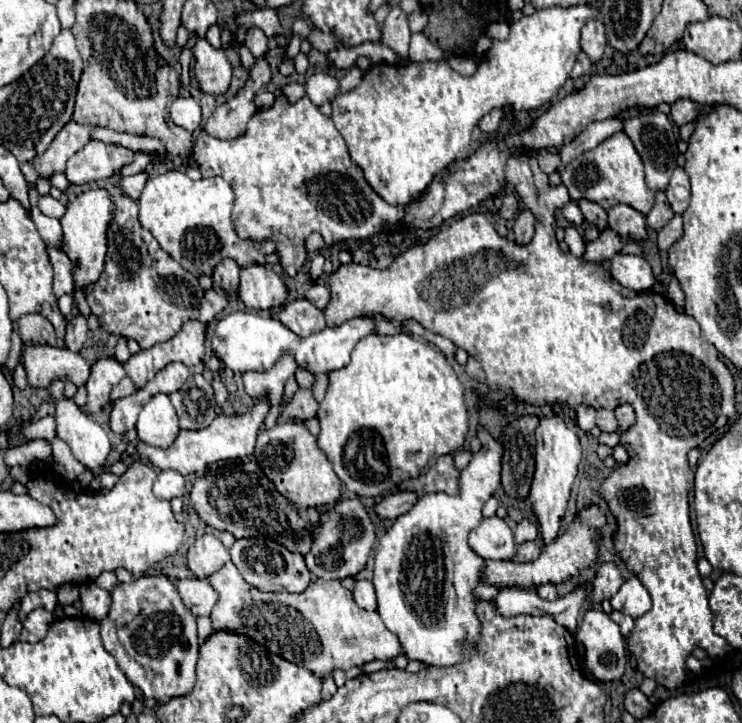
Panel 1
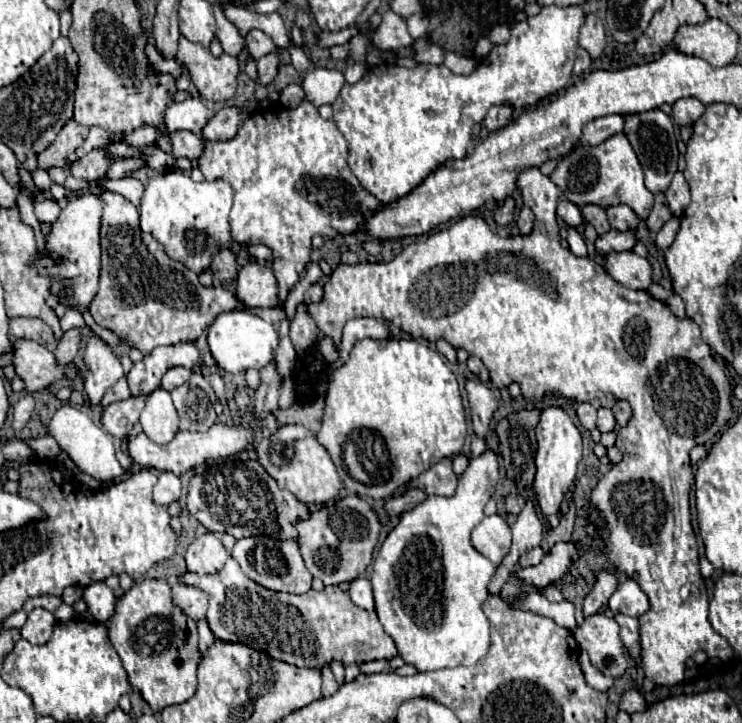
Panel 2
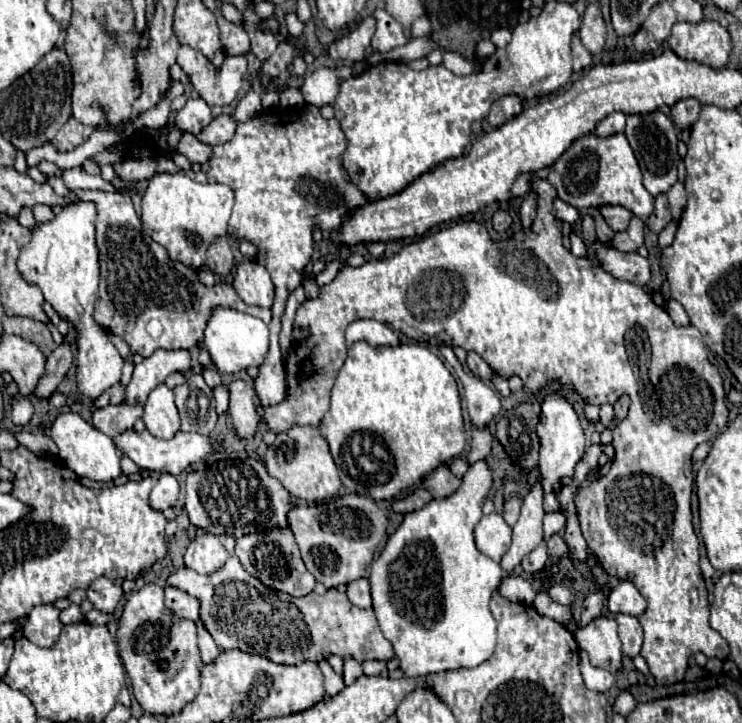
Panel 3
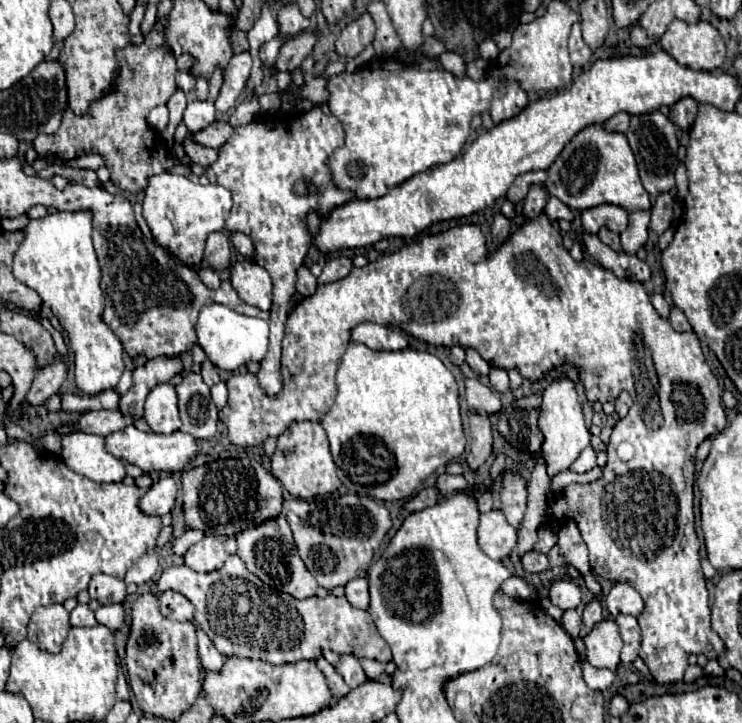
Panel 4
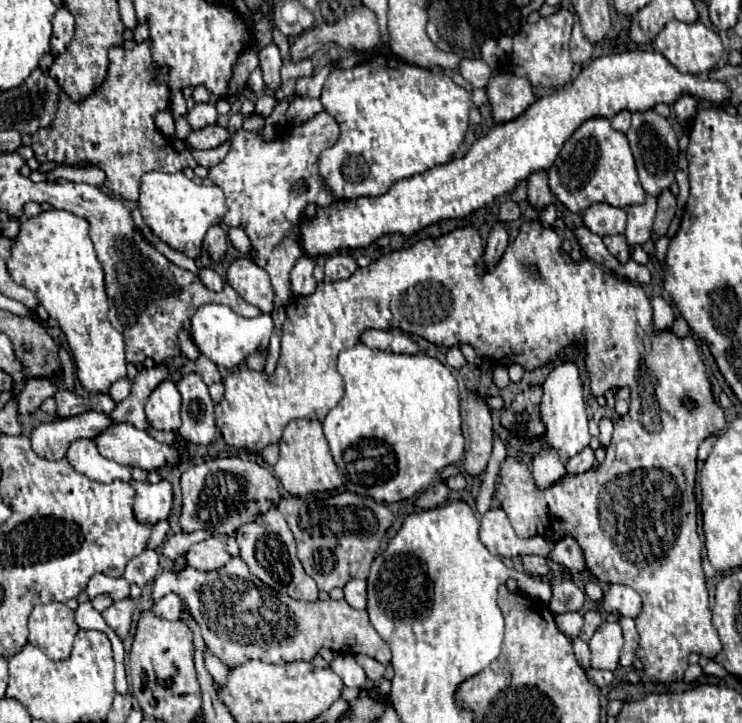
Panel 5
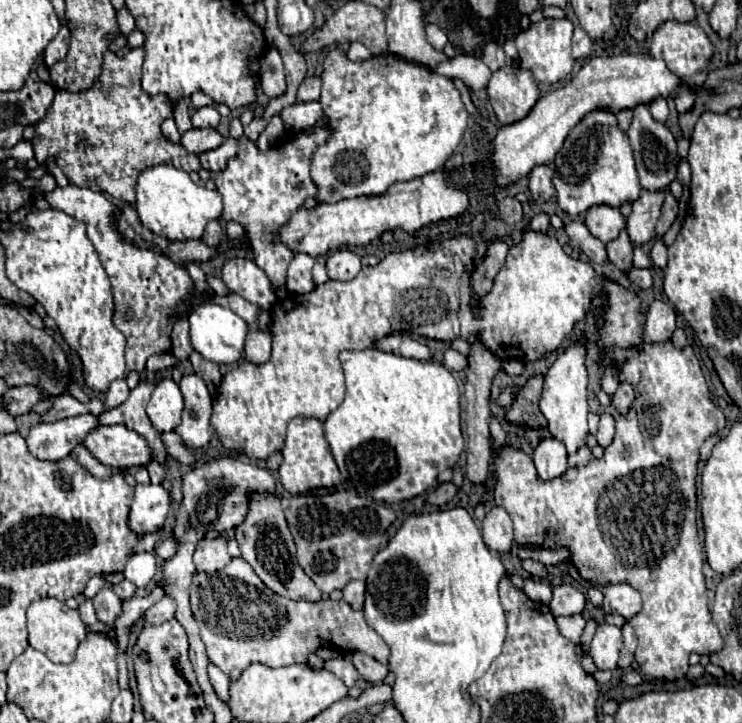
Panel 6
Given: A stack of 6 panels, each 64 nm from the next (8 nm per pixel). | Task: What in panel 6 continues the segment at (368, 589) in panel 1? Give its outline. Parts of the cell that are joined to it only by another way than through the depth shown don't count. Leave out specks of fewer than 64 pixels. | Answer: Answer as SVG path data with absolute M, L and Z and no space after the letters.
M350 580L342 590L344 592L344 600L354 610L362 610L362 606L364 606L364 588L366 588L366 584L362 580Z

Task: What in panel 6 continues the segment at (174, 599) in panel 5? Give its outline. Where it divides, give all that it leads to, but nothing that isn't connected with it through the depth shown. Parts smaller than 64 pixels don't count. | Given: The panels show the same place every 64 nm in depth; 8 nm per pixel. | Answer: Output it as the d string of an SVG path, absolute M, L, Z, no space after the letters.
M164 596L158 604L154 604L150 610L146 610L144 618L152 624L162 624L166 620L172 620L176 614L176 602L172 596Z

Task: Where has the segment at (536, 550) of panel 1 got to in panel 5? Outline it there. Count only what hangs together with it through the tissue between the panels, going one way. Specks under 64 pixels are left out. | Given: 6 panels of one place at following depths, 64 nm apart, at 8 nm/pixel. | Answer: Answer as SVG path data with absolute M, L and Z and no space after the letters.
M522 556L524 562L524 570L530 576L544 576L548 572L548 562L542 556Z

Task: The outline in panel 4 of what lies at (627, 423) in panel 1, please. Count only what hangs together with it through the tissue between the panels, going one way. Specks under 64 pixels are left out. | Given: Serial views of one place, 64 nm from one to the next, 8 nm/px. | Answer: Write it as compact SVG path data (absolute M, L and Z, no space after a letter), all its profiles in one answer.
M622 392L622 394L616 398L616 414L618 414L620 418L624 418L624 416L628 414L630 406L632 406L632 398L630 398L630 394L628 394L628 392Z

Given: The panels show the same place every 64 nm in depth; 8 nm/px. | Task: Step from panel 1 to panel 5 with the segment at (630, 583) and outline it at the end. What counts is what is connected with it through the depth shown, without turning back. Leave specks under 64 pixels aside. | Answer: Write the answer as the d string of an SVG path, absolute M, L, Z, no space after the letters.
M612 584L610 590L604 594L602 606L610 614L620 614L620 616L630 616L636 618L642 610L642 600L636 590L624 584Z

